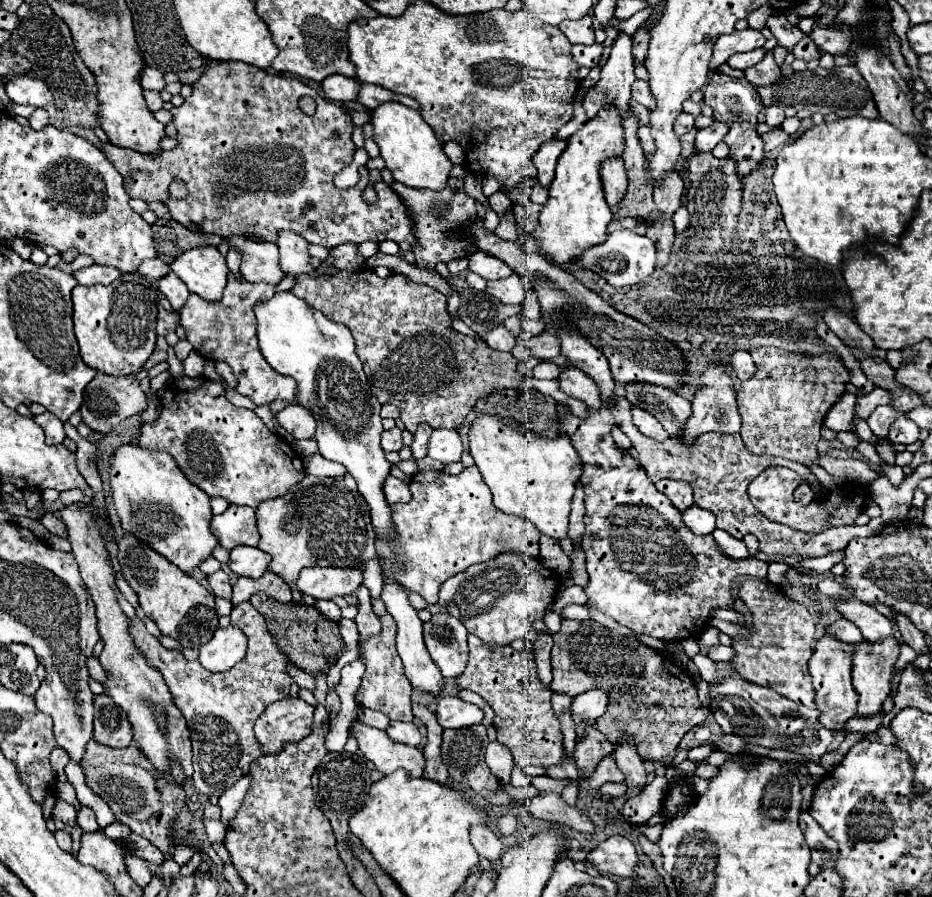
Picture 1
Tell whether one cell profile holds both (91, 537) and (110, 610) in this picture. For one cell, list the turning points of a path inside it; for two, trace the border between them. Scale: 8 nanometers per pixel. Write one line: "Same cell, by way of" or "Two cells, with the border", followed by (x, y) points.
Same cell, by way of (101, 558)

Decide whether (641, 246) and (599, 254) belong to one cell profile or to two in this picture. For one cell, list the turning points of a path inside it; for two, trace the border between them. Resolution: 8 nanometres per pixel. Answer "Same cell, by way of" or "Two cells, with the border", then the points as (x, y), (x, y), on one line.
Same cell, by way of (620, 240)

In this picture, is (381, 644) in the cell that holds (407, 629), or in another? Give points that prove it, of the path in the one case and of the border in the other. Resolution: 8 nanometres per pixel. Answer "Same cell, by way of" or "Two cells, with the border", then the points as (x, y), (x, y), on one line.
Two cells, with the border (388, 614), (392, 615), (393, 620), (396, 622), (396, 645), (398, 655), (402, 660), (405, 676), (408, 677), (409, 684), (412, 684), (413, 688)

